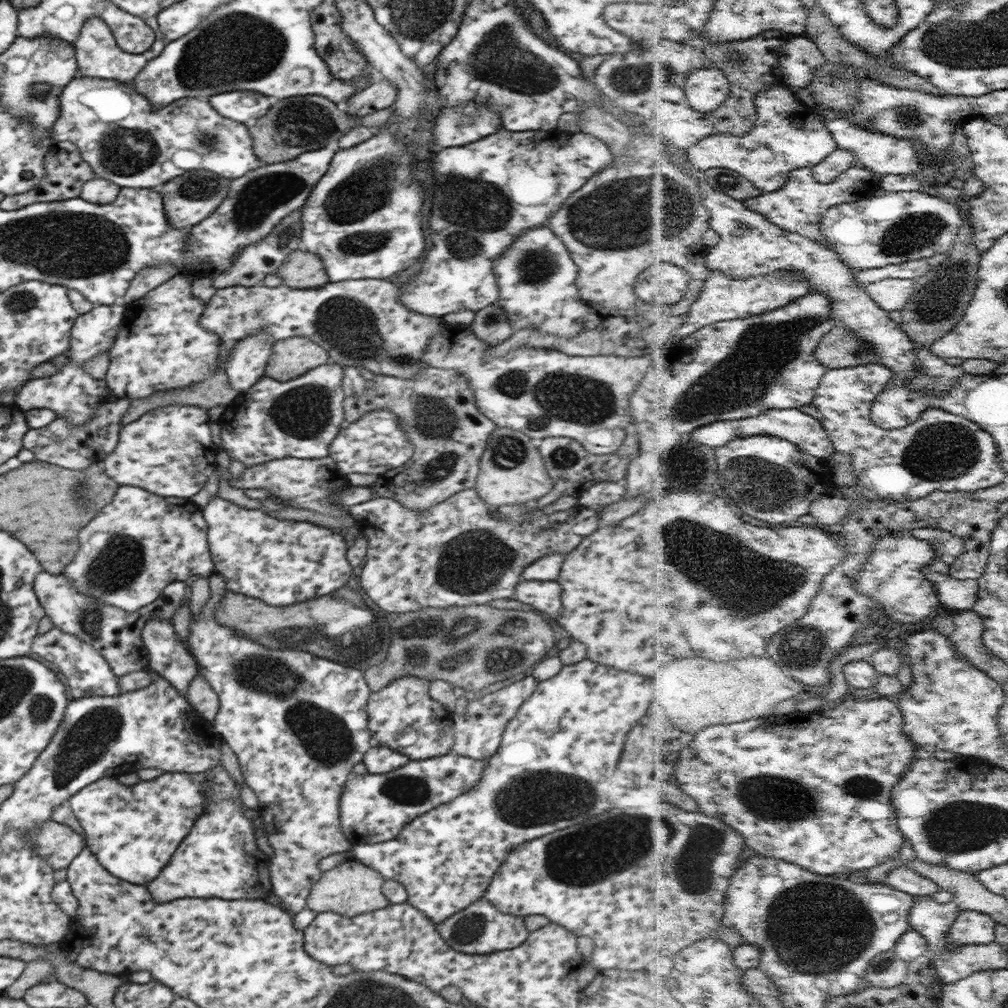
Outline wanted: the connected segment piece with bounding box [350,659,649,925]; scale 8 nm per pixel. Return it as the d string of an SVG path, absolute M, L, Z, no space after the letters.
M583 659L576 664L563 665L558 674L555 674L548 680L539 681L536 684L535 690L521 703L517 712L510 718L503 729L499 747L495 754L492 754L488 760L486 767L482 770L482 775L478 783L470 788L469 791L458 794L457 797L443 804L438 804L417 815L411 822L401 827L398 835L391 840L378 842L375 844L353 844L350 848L352 859L364 864L371 870L378 872L384 880L395 880L403 886L406 892L406 902L413 908L416 908L423 916L426 916L433 924L441 923L448 916L454 915L455 912L473 904L487 889L487 884L491 882L493 872L499 868L499 864L505 860L508 852L527 842L545 836L550 832L555 832L587 820L600 812L609 810L609 802L605 798L605 786L603 782L607 777L613 774L615 765L619 760L621 748L623 748L623 740L627 730L639 720L643 718L647 704L649 704L649 688L647 688L647 678L639 676L639 674L629 674L629 672L617 672L613 668L605 668L601 664L597 664L589 659Z

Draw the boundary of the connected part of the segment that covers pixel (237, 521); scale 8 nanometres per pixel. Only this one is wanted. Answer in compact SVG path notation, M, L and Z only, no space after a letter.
M217 496L200 508L206 522L206 539L214 572L224 578L229 591L262 600L271 607L287 607L337 590L352 574L346 559L347 544L339 533L308 521L280 520L258 509L245 509Z

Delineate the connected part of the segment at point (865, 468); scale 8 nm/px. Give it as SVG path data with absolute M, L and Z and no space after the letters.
M879 362L859 365L851 368L828 369L824 374L818 395L813 406L824 417L826 431L834 442L836 452L853 457L853 470L858 478L858 485L878 498L891 501L925 499L932 492L961 491L975 492L1001 484L1006 469L1002 465L1000 448L994 436L982 426L967 417L957 416L943 409L931 408L923 412L921 418L905 428L886 429L874 423L872 408L874 402L894 379L894 372Z

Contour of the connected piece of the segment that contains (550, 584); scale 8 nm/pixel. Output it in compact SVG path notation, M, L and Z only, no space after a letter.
M521 580L512 598L557 620L561 612L561 587L555 581Z

